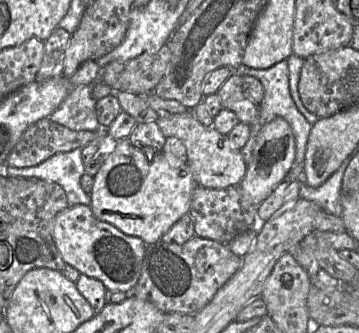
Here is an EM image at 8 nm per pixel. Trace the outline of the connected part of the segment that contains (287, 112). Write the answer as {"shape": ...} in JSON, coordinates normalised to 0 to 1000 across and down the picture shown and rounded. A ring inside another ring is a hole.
{"shape":[[[786,180],[744,207],[710,207],[691,198],[671,195],[657,213],[674,225],[699,225],[716,234],[733,255],[735,291],[721,312],[721,351],[699,375],[699,399],[688,429],[669,450],[682,492],[691,498],[705,447],[713,432],[713,414],[730,381],[772,351],[791,354],[811,378],[825,426],[825,462],[816,495],[844,492],[850,474],[850,450],[858,408],[869,384],[869,372],[844,348],[822,315],[819,300],[808,282],[805,264],[805,210],[797,180]]]}

